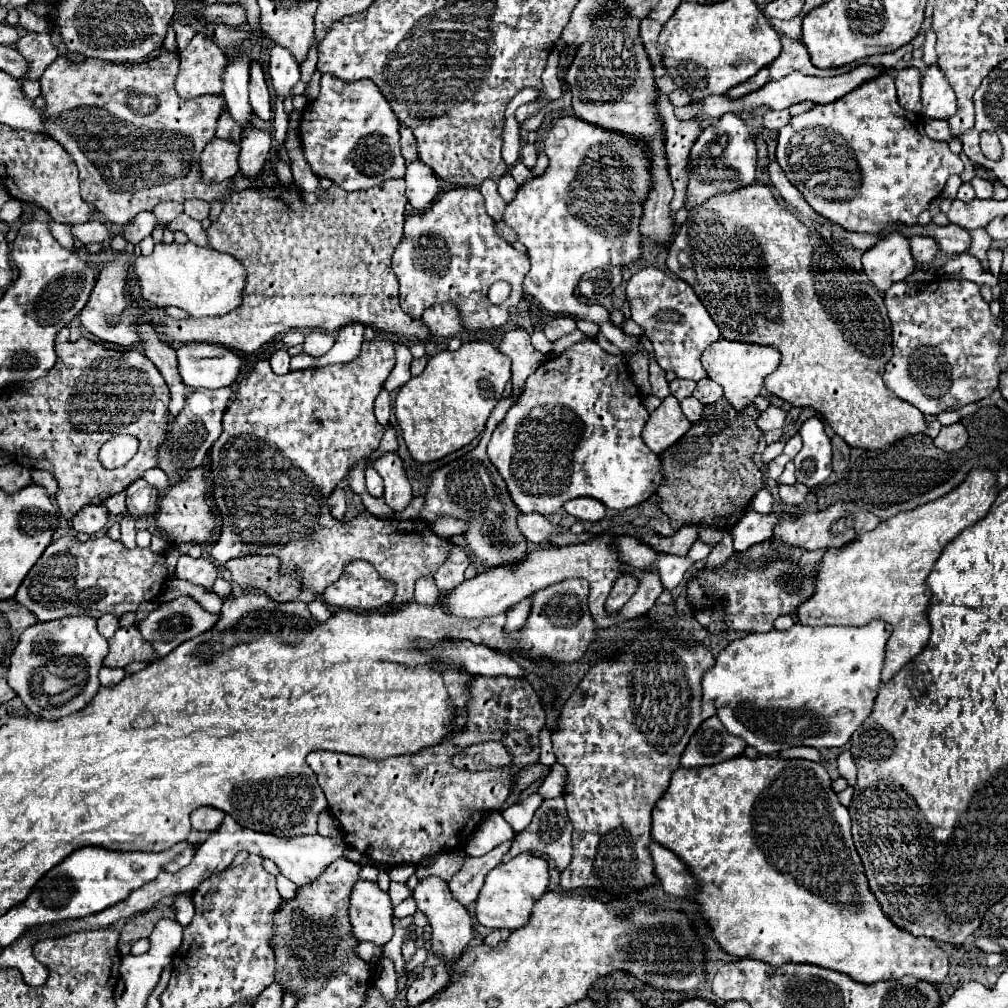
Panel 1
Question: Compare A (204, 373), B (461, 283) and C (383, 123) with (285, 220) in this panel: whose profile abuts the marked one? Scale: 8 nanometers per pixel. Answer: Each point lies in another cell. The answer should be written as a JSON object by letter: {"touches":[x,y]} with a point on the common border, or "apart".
{"A":{"touches":[209,343]},"B":{"touches":[395,274]},"C":{"touches":[365,188]}}

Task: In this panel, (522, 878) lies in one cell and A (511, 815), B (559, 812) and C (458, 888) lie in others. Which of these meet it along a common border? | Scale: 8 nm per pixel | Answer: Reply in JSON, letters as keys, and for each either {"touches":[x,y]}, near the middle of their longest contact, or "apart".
{"A":"apart","B":{"touches":[520,853]},"C":{"touches":[484,879]}}

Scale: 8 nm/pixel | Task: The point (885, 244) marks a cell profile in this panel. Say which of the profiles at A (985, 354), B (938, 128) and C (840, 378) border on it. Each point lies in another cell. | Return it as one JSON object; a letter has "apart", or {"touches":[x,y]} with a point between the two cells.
{"A":{"touches":[893,284]},"B":"apart","C":{"touches":[871,282]}}

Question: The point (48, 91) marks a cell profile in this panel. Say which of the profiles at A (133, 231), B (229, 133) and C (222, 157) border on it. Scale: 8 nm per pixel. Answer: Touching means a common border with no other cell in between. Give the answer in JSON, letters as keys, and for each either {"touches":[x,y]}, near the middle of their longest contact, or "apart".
{"A":{"touches":[134,217]},"B":{"touches":[217,122]},"C":{"touches":[201,173]}}

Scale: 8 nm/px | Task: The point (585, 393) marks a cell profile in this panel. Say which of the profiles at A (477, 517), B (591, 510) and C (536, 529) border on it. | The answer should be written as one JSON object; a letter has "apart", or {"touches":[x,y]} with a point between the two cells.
{"A":{"touches":[493,463]},"B":{"touches":[585,495]},"C":{"touches":[533,511]}}

